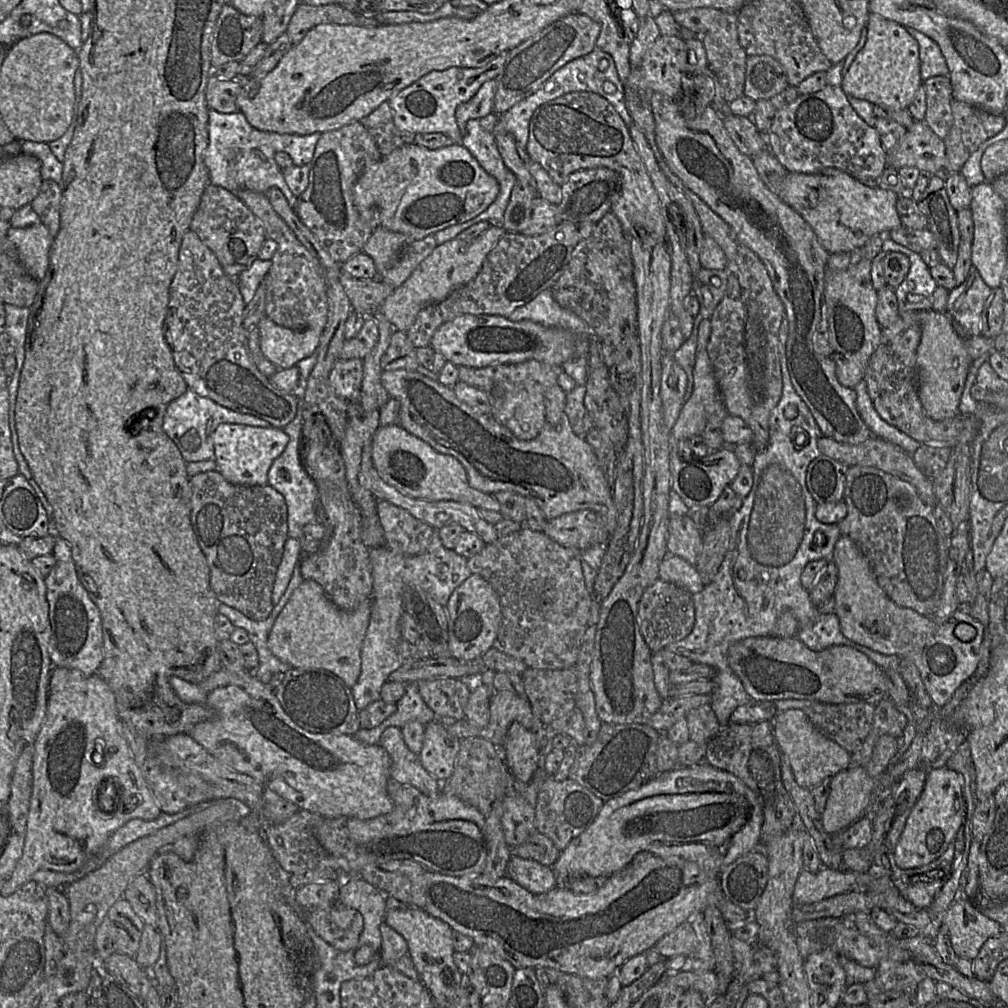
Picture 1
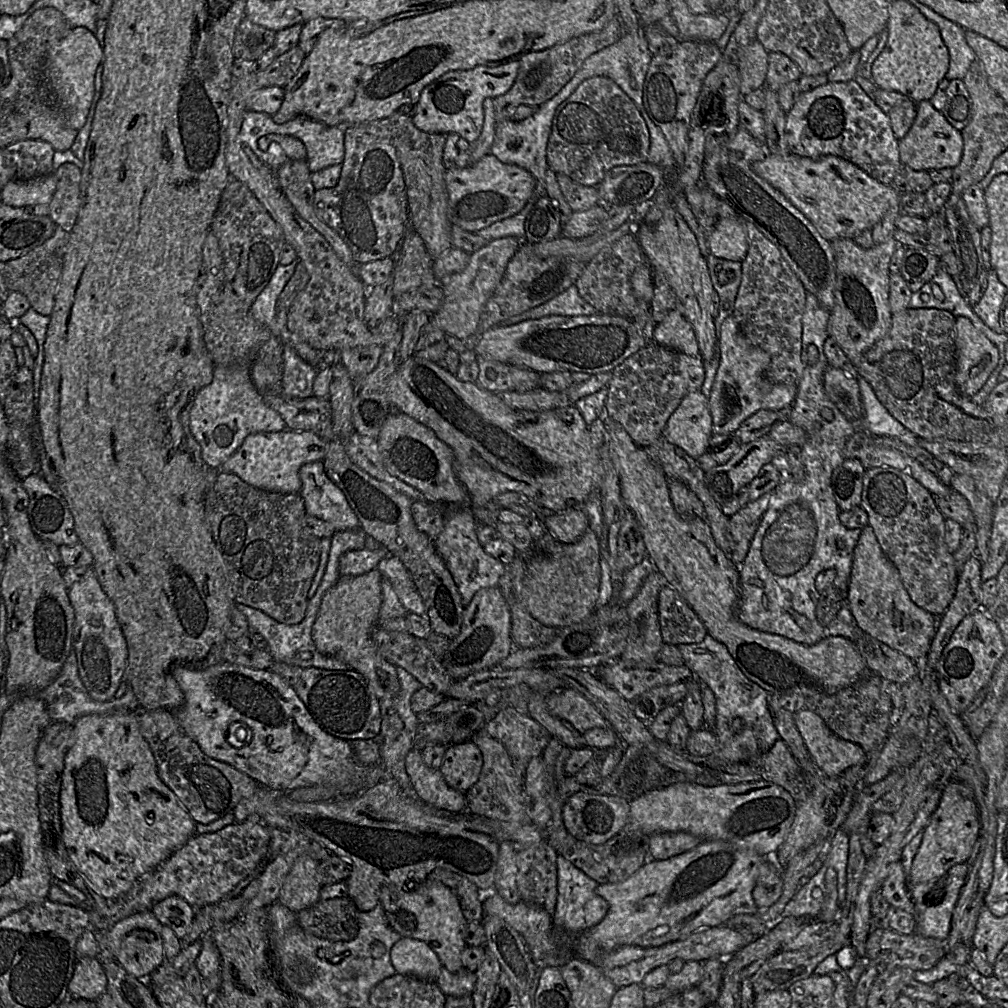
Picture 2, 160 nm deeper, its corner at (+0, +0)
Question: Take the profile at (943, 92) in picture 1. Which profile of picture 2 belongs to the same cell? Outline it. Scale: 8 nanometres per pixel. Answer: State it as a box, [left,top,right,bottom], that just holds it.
[941,79,974,131]

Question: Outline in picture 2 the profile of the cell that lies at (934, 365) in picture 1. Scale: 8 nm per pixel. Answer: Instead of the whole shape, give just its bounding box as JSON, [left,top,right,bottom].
[955,316,999,397]

